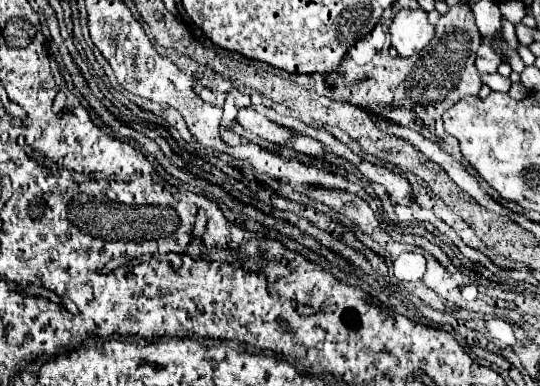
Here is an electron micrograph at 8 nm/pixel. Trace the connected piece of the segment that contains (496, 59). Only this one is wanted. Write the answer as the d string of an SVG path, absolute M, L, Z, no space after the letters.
M482 43L476 55L476 67L480 73L496 73L498 65L502 63L500 55L490 47L490 43Z

